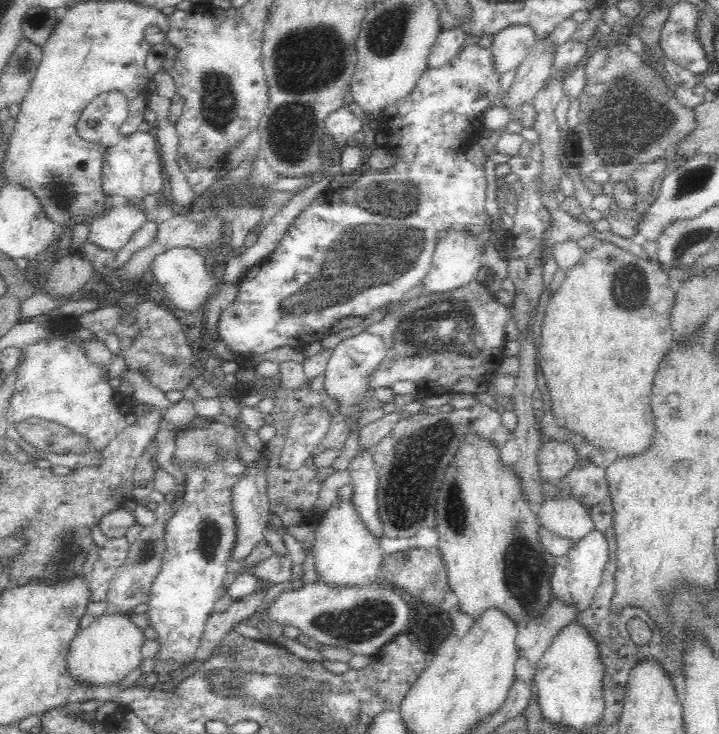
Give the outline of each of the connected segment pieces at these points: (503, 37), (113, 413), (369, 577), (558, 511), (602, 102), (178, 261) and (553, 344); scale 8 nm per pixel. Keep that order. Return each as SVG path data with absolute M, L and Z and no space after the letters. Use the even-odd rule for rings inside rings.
M514 24L498 30L490 47L497 71L516 70L536 40L534 28L530 25Z
M56 318L50 320L53 325L46 328L48 338L46 340L36 340L34 344L28 344L22 349L22 355L16 368L16 383L13 396L11 397L10 406L6 412L5 420L8 420L8 432L4 432L4 436L8 436L10 440L18 442L19 448L24 448L28 455L36 459L46 459L54 466L64 466L69 469L79 469L82 467L97 467L103 461L103 452L107 444L112 442L114 438L124 428L127 428L125 417L126 396L114 396L118 390L114 390L108 381L109 367L104 365L96 365L86 357L86 350L82 346L84 340L79 340L74 336L74 326L77 326L73 318ZM36 417L46 421L51 421L69 430L72 430L86 443L86 449L82 452L54 452L53 450L42 450L32 443L22 440L17 434L16 426L24 420Z
M337 500L326 512L319 514L316 524L316 540L312 554L321 580L332 586L354 586L354 584L373 584L383 563L384 549L378 538L362 520L358 509L351 500Z
M562 493L558 498L545 497L545 500L537 505L536 513L542 527L558 536L573 540L573 542L580 540L584 534L588 534L590 530L594 529L593 520L588 514L588 509L578 497L568 493Z
M622 41L610 44L604 42L592 50L585 57L585 69L587 81L578 96L579 123L569 131L564 146L567 163L578 168L583 184L595 198L598 195L613 198L612 187L616 182L624 182L629 190L632 190L632 194L637 194L633 179L636 169L656 162L657 159L664 159L667 163L665 175L678 167L675 158L679 142L697 127L694 109L682 106L666 84L665 75L646 62L642 54L631 52L628 45ZM600 169L609 173L609 179L602 185L597 184L591 177L592 172Z
M174 246L174 248L168 248L160 254L156 254L150 269L157 283L171 298L173 309L178 308L188 313L198 312L198 309L206 302L210 288L215 286L218 281L208 270L204 255L199 252L199 249L192 246Z
M595 240L593 248L581 250L578 264L572 264L566 271L566 277L560 287L551 295L545 307L545 317L541 326L541 343L538 350L542 373L548 383L550 390L552 408L551 411L556 417L564 418L566 427L576 433L584 435L592 444L603 448L603 450L614 450L616 456L630 456L630 454L640 454L644 448L648 448L654 437L654 414L652 414L651 396L652 384L654 384L654 374L658 370L658 364L669 352L672 340L671 331L671 310L675 303L675 293L670 288L671 277L665 271L665 266L657 258L648 258L639 249L633 247L619 248L612 242Z

